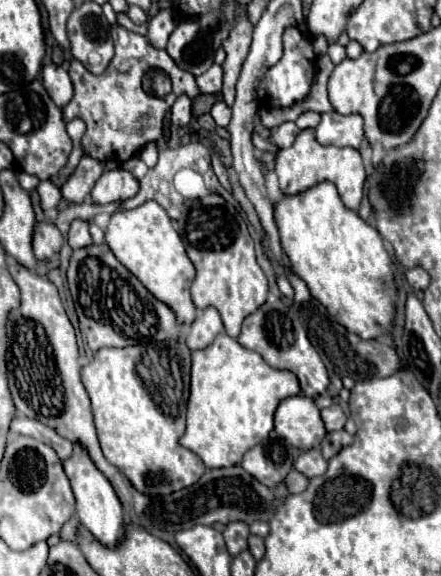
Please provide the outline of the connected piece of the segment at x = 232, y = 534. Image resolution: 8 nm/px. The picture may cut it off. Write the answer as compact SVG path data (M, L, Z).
M233 521L225 527L223 531L223 537L225 537L225 543L227 543L227 549L231 555L237 555L241 553L243 549L247 549L247 537L249 537L249 525L247 523L241 523L241 521Z

